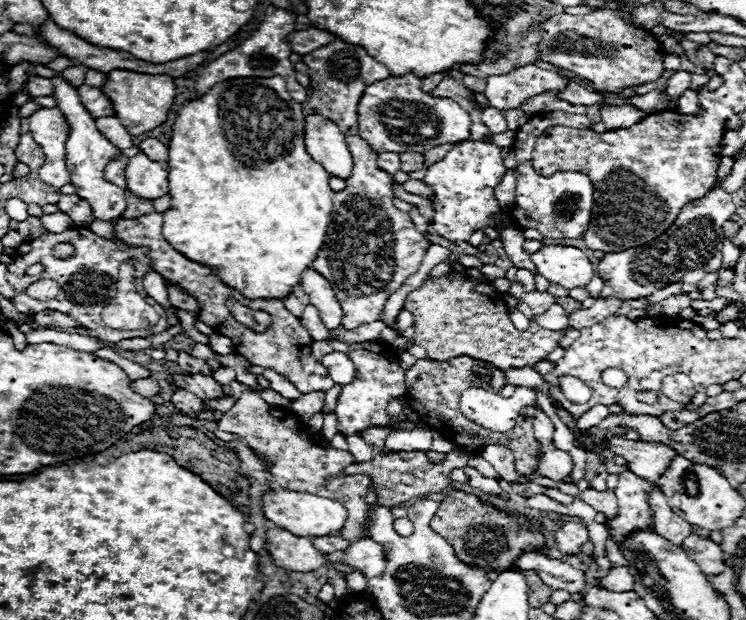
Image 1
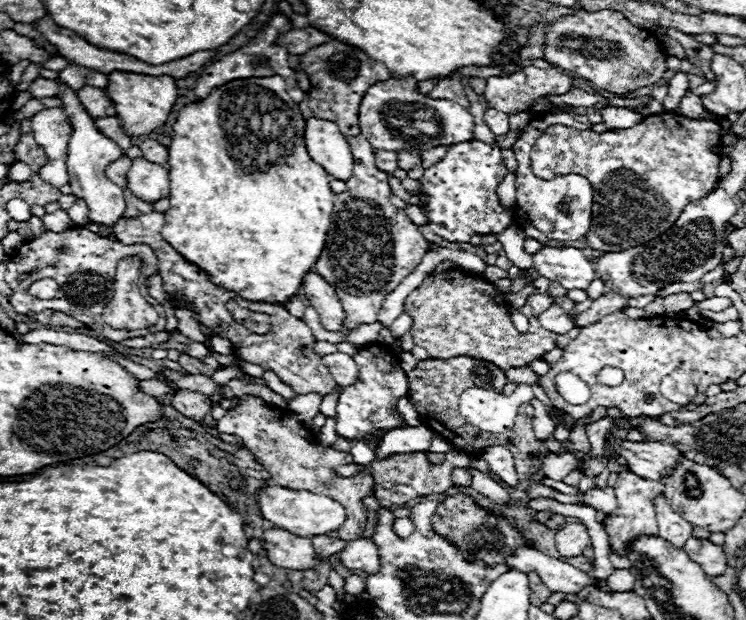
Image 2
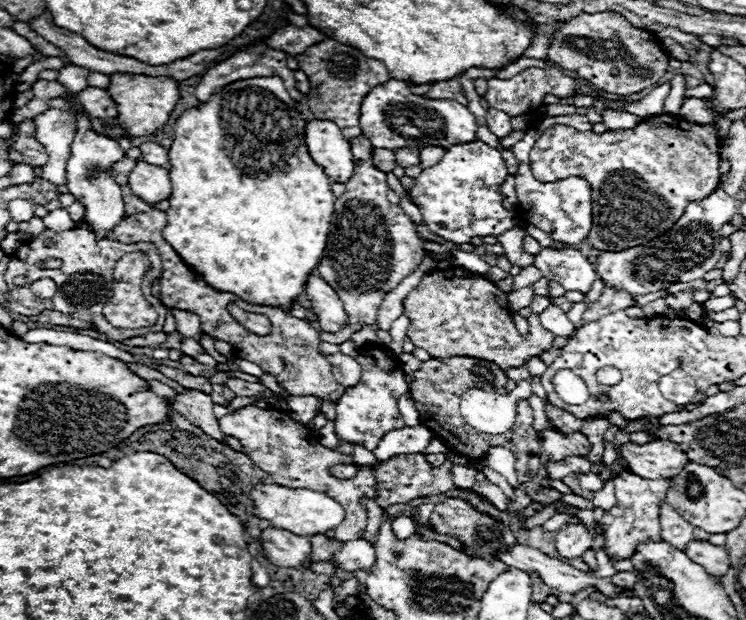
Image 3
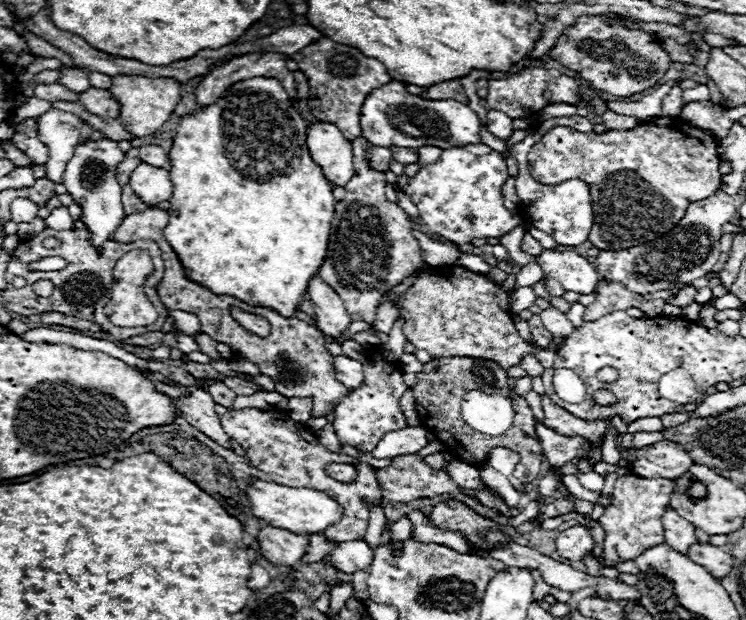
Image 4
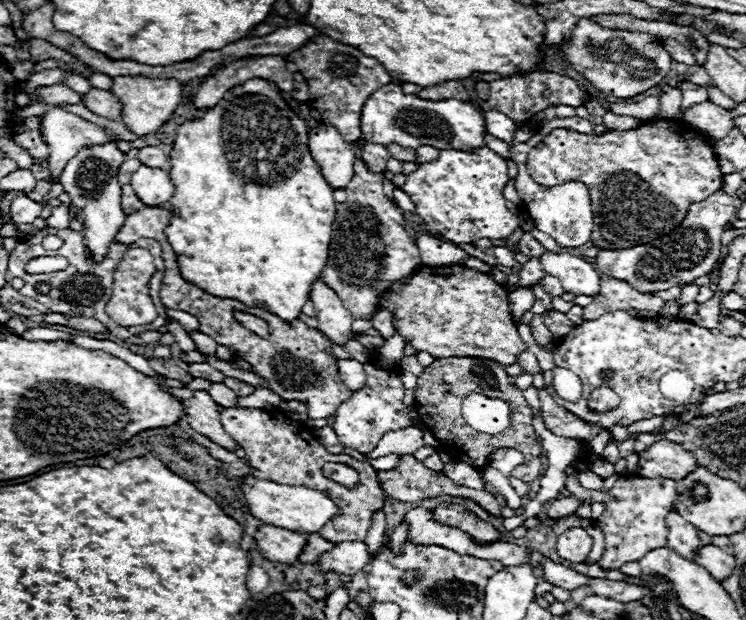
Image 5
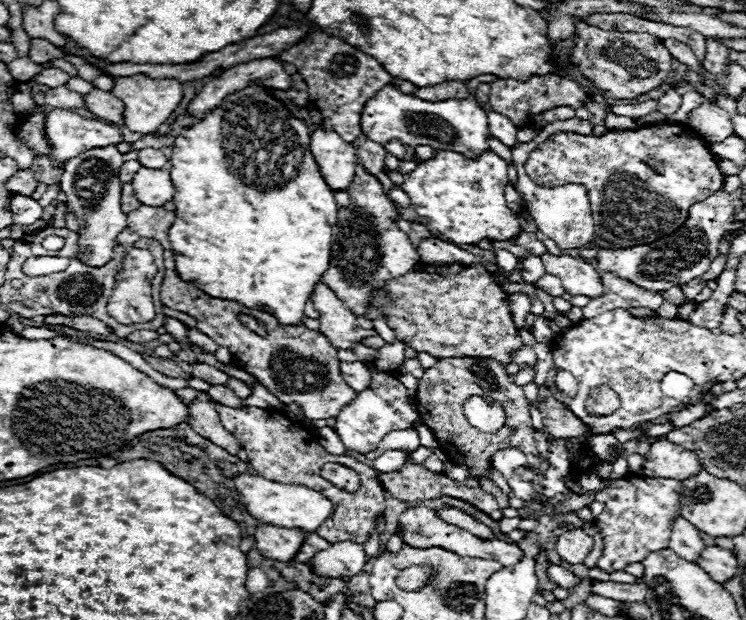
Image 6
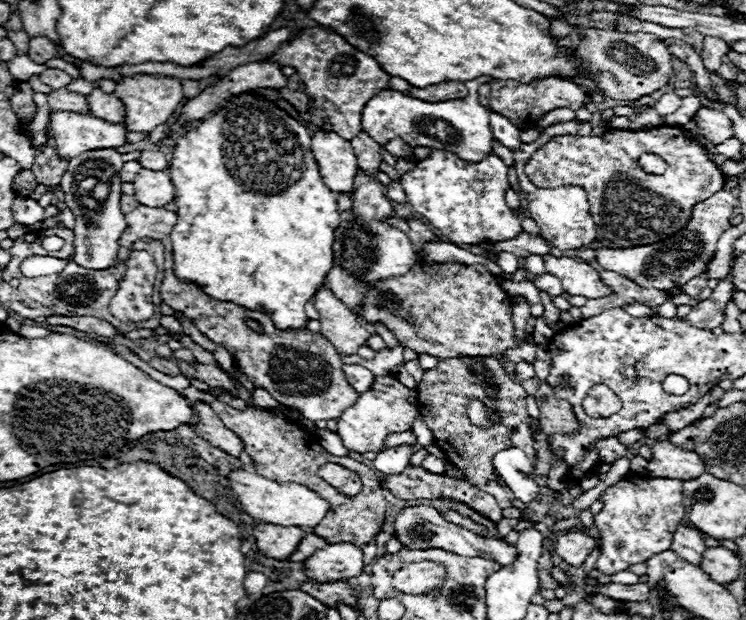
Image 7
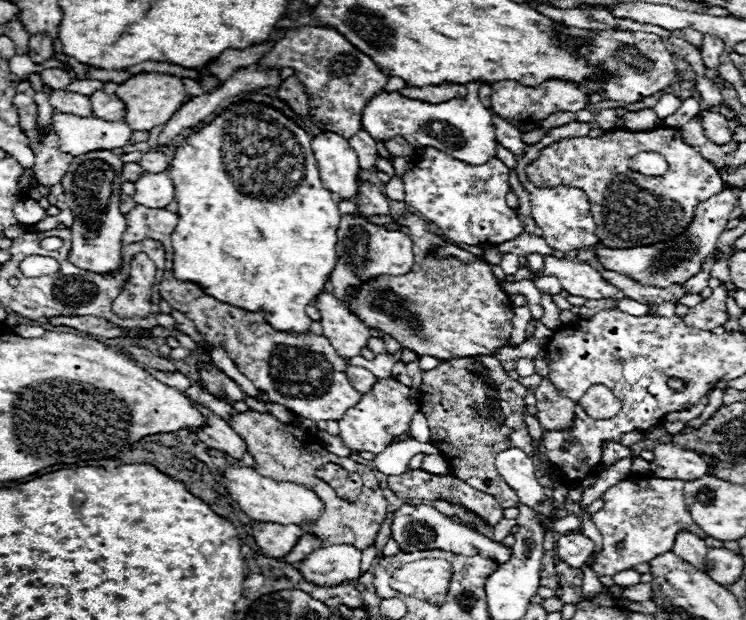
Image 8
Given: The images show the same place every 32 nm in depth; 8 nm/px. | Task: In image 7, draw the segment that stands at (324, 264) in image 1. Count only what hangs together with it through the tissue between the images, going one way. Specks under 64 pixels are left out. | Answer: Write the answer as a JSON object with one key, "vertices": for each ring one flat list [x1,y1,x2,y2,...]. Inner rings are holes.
{"vertices":[[358,170,354,184,354,208,350,212,340,212,340,226,336,228,334,242,334,268,328,272,326,286,334,292,338,300,342,300,350,310,358,310,362,292,366,286,378,282,388,276,402,276,410,272,416,262,416,252,412,248,410,238,384,222,384,218,392,216,390,200,384,196,382,186]]}

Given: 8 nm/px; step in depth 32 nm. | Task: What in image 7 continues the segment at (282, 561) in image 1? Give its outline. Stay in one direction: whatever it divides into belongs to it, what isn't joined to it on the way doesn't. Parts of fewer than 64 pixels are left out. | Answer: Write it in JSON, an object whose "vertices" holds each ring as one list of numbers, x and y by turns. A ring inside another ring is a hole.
{"vertices":[[260,522,254,526,254,538,264,556,288,560,288,556,296,550,300,540,304,538,304,530,296,526,278,526]]}

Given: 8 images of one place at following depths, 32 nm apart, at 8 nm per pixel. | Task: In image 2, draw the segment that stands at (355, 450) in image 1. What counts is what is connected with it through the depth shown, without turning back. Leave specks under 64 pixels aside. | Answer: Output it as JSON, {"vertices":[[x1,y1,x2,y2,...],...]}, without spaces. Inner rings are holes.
{"vertices":[[352,440,350,446,352,446,350,454,354,456,354,462,356,462,356,464,370,464,370,462,374,462,374,454,372,454,370,448,364,446,364,442,356,442,356,440]]}

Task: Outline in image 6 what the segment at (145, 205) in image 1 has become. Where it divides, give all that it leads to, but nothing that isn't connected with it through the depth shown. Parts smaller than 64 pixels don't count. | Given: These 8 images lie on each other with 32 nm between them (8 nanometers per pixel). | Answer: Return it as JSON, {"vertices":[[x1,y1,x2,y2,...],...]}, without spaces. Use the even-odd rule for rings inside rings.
{"vertices":[[124,184,124,186,122,186,122,212,128,214,128,212,132,212,132,210,136,210,136,208,140,208,140,206,142,206,142,204,136,200,132,184]]}

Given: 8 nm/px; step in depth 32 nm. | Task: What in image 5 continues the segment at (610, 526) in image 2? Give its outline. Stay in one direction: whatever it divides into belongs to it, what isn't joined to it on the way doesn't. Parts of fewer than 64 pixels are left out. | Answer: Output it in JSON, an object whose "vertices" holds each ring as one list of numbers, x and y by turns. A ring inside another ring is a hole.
{"vertices":[[575,475,566,478,566,489,577,498,592,502,604,502,606,510,596,524,606,536,606,550,598,564,604,570,618,570,626,562,638,562,652,548,662,548,668,542,666,516,676,512,674,500,678,496,678,482,670,478,642,478,622,476,608,492,586,490]]}

